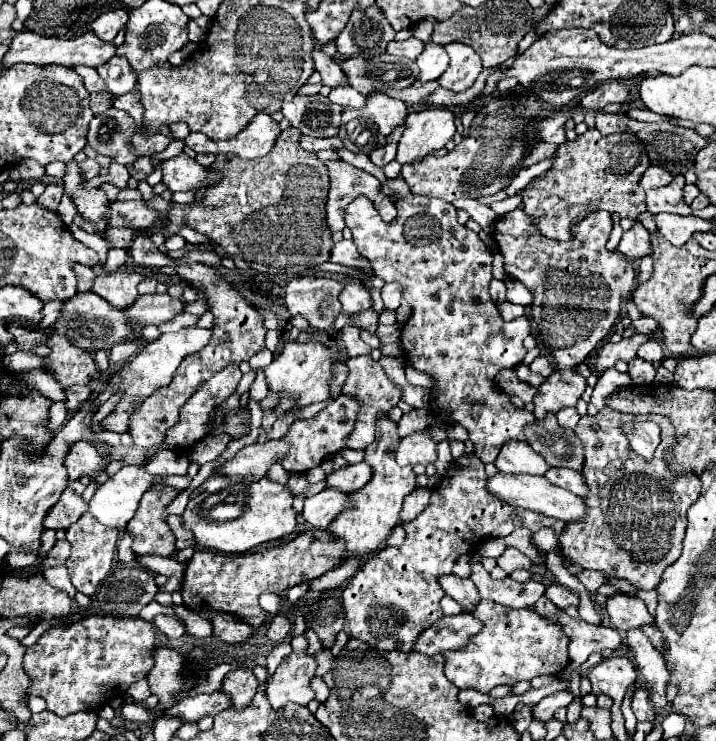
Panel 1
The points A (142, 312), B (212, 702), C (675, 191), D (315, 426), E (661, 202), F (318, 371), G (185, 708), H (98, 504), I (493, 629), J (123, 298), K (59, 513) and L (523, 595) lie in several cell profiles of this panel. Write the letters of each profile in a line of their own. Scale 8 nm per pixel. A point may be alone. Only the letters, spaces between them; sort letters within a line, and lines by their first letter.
A
B G
C E
D
F
H
I
J
K
L

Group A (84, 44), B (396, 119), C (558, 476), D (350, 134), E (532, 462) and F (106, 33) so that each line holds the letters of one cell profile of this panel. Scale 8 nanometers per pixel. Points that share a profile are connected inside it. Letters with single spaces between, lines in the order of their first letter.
A
B D
C
E
F

